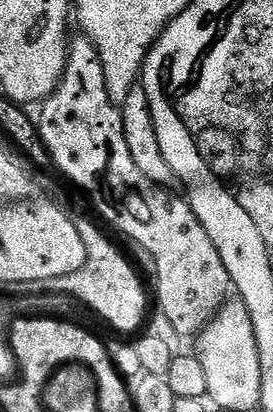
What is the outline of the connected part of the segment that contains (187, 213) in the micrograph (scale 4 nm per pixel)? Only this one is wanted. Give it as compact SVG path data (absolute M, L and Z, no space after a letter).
M79 35L79 38L72 40L69 45L69 52L67 55L67 70L63 72L63 79L59 82L59 86L55 88L55 92L51 94L50 97L47 98L46 101L42 102L41 109L43 111L40 113L39 117L37 115L37 124L39 126L39 134L41 135L41 139L43 140L43 146L47 148L47 154L51 156L51 160L53 162L54 168L57 170L60 169L61 172L64 173L65 176L68 177L69 180L72 181L75 185L80 185L81 188L84 189L84 194L91 194L91 193L103 193L103 197L108 197L108 201L111 201L111 205L115 205L115 209L111 209L111 213L115 213L115 217L119 217L119 213L123 213L123 225L131 225L131 209L135 209L135 205L139 205L139 209L135 209L135 213L139 213L139 225L143 225L143 229L139 229L139 233L135 233L135 237L139 237L139 249L142 249L145 245L147 245L147 248L142 251L144 254L146 254L147 257L151 256L153 253L159 253L159 264L153 267L153 274L155 274L155 293L153 289L153 297L155 300L155 297L157 300L159 300L158 308L163 311L168 311L169 315L171 316L171 321L176 327L178 331L181 332L181 334L185 337L189 337L192 335L197 335L206 324L210 321L210 319L215 316L217 310L225 303L227 296L229 293L232 292L233 286L231 283L230 275L227 273L225 267L222 265L222 257L220 257L218 253L218 249L214 247L213 240L209 239L209 235L206 234L205 227L203 226L203 221L201 221L198 217L198 215L195 213L195 210L189 206L188 202L184 200L182 196L174 196L172 197L172 194L167 193L164 191L164 189L158 189L156 185L153 183L149 183L149 179L145 179L145 175L141 175L141 171L137 171L137 165L133 163L133 157L129 155L129 143L125 143L125 135L123 134L123 115L120 111L120 108L115 106L106 106L106 97L104 97L103 89L107 86L105 83L105 71L103 70L103 64L101 63L101 59L99 58L99 53L95 50L95 45L93 42L87 40L86 36Z

